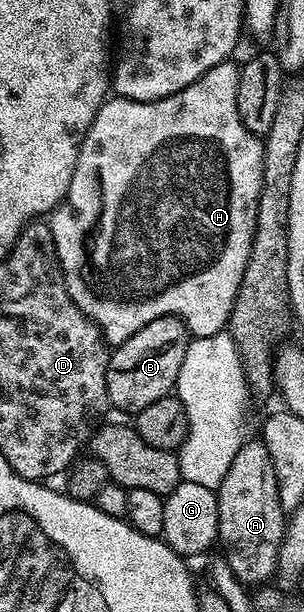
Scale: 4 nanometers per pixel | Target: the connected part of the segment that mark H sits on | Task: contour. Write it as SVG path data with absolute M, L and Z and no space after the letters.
M229 60L218 64L214 68L210 68L210 72L206 72L198 80L194 80L194 84L190 84L186 88L182 88L182 92L174 92L174 96L166 96L157 102L135 102L129 98L119 96L109 97L98 108L98 112L94 116L94 120L90 124L90 128L86 132L86 136L80 145L78 152L78 160L74 164L74 176L70 180L70 188L68 195L64 197L63 202L52 211L50 215L50 225L52 227L52 235L54 236L54 248L56 255L60 261L60 270L64 273L64 283L70 292L70 296L74 300L74 304L87 316L91 322L96 325L101 334L104 335L105 342L109 347L115 348L122 345L126 340L130 340L130 336L134 336L134 332L138 332L138 328L146 328L146 324L150 324L150 320L158 320L159 318L178 318L183 322L184 327L188 329L192 338L205 338L206 336L214 336L221 333L227 327L229 318L232 317L232 309L234 308L234 300L240 291L242 284L242 276L246 272L246 260L250 260L250 244L254 240L254 228L256 227L256 213L258 212L258 196L262 192L262 156L264 155L264 143L257 135L252 134L244 127L242 120L238 116L238 80L240 79L240 66L235 61Z

